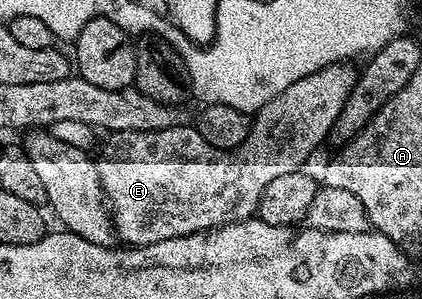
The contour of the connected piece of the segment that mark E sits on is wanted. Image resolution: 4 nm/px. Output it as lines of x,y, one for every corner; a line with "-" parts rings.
350,62
329,64
318,72
313,72
304,78
300,78
300,82
292,82
292,86
288,86
288,90
276,94
276,98
272,98
272,102
268,102
260,111
253,113
248,138
244,138
244,142
233,150
217,148
208,142
204,142
204,138
198,133
197,127
190,124
172,126
168,130
113,133
107,139
110,140
106,144
107,152
102,157
100,155
97,157
96,163
98,165
98,173
100,174
100,182
102,183
102,193
106,196
110,215
114,217
114,230
117,239
123,245
143,248
156,242
164,242
168,238
180,238
193,232
205,232
211,228
219,228
222,224
234,224
238,220
251,219
257,213
260,194
264,192
264,186
269,186
274,179
280,178
280,174
292,174
299,171
303,167
302,163
317,150
318,144
324,143
326,136
328,140
328,137
333,133
334,123
338,121
338,116
342,113
342,107
346,105
346,99
350,97
352,86
358,81
359,73
356,71
356,68
353,68
354,66

